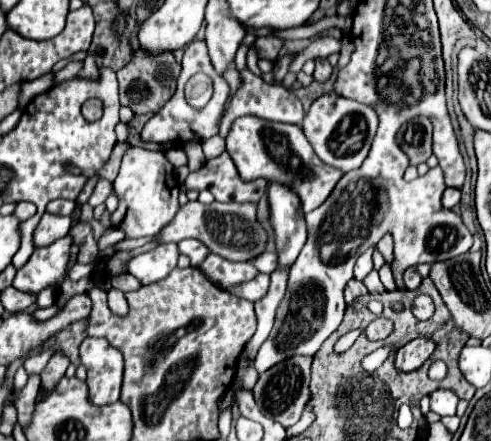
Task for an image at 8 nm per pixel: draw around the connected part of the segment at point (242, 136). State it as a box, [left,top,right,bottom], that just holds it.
[227,115,345,213]

